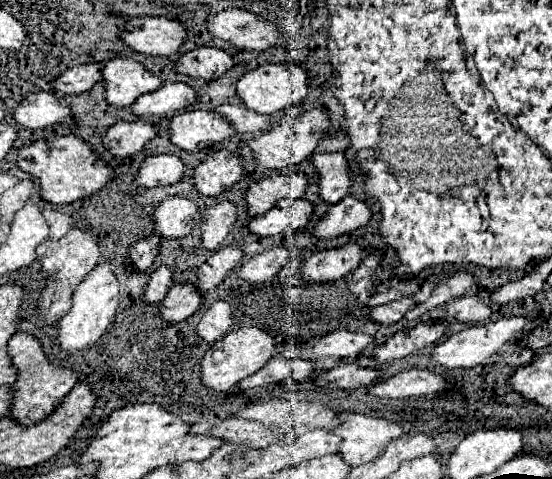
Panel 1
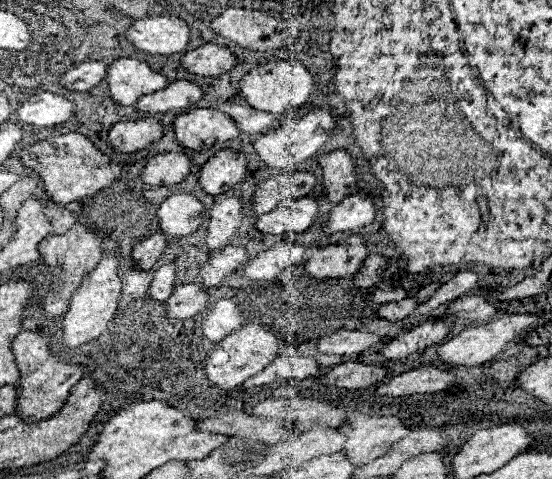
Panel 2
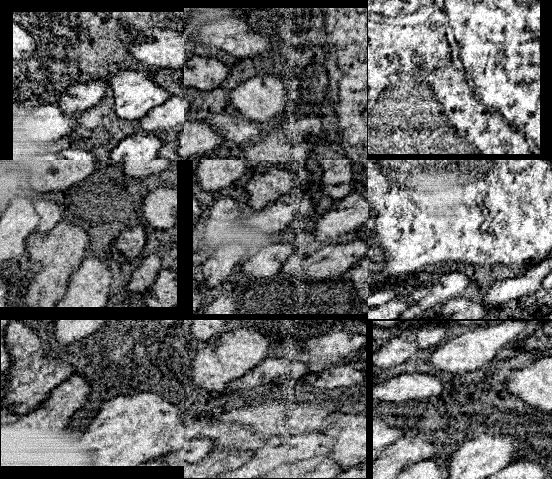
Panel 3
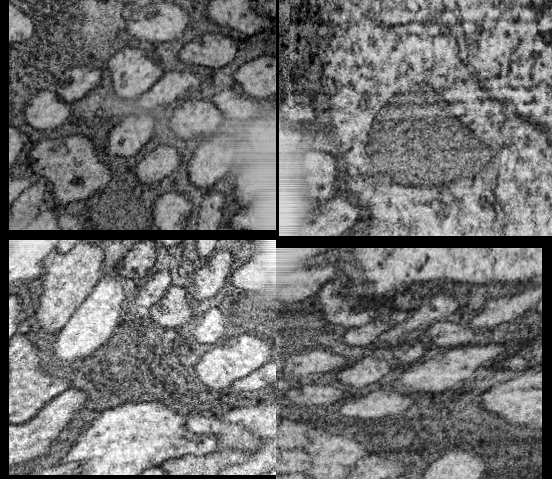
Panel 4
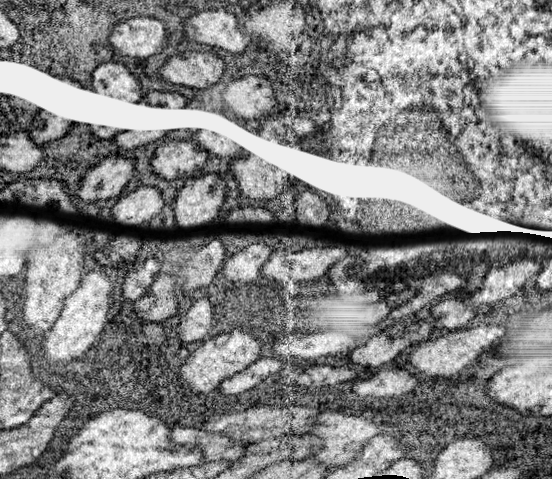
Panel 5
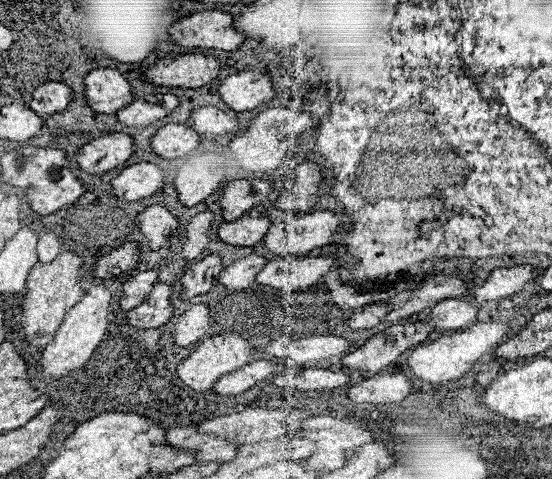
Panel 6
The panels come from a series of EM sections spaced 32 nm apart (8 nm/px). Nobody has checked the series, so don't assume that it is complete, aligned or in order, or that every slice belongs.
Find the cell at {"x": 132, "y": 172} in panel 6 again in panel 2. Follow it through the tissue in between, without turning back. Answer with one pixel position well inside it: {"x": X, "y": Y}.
{"x": 168, "y": 169}

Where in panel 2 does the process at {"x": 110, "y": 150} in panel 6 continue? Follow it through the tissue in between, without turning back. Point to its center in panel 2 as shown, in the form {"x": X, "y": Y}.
{"x": 127, "y": 137}

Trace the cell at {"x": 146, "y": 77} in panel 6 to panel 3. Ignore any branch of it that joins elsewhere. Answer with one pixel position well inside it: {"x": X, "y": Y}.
{"x": 205, "y": 74}

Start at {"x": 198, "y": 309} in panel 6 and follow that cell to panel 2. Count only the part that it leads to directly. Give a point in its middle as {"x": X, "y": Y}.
{"x": 225, "y": 317}

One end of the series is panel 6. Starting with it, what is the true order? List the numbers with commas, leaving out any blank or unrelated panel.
6, 5, 4, 3, 1, 2

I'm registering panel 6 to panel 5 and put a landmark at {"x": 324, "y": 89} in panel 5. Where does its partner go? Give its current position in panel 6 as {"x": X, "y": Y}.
{"x": 331, "y": 78}

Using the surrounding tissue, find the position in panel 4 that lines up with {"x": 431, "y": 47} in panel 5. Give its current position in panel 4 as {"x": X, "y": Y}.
{"x": 426, "y": 43}

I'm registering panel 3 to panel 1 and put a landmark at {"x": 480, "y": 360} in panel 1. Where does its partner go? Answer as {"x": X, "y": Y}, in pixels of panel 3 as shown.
{"x": 485, "y": 362}

